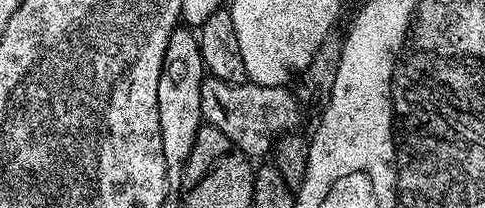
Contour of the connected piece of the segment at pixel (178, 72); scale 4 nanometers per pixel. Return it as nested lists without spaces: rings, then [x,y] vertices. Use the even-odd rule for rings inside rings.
[[[172,29],[161,70],[157,76],[157,116],[159,117],[159,135],[165,152],[168,167],[186,163],[195,140],[195,133],[201,125],[203,113],[199,100],[200,88],[205,71],[199,56],[199,42],[190,29]]]

